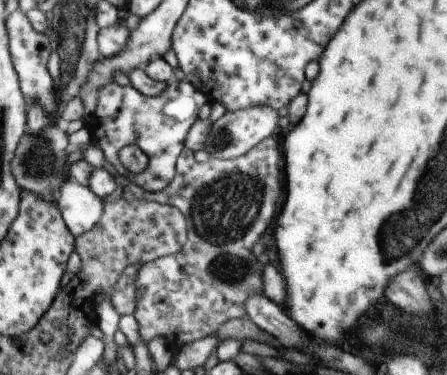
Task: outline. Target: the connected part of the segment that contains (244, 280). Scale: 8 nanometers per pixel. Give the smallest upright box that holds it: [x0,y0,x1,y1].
[119,136,284,349]

